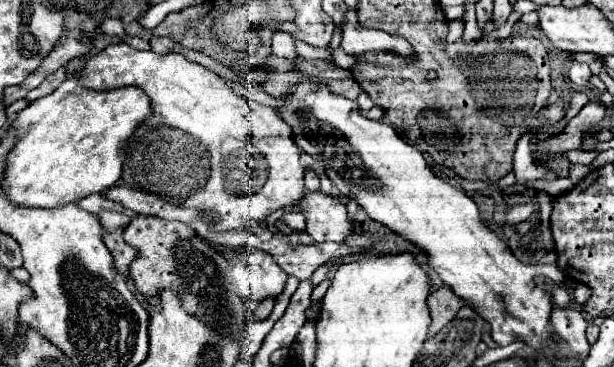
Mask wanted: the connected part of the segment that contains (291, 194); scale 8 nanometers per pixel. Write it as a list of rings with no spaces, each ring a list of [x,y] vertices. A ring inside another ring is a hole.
[[[128,44],[108,46],[84,64],[80,80],[86,88],[94,90],[138,86],[152,100],[154,116],[140,124],[126,146],[128,152],[122,174],[122,182],[126,186],[142,190],[142,184],[154,184],[154,176],[150,176],[146,168],[154,168],[150,160],[162,160],[162,156],[166,156],[170,136],[160,132],[166,128],[168,132],[188,132],[192,138],[202,142],[206,156],[210,156],[210,180],[206,180],[198,192],[178,196],[178,206],[206,212],[214,220],[212,230],[216,232],[234,228],[244,228],[252,234],[268,232],[268,228],[260,226],[260,220],[304,196],[304,166],[300,164],[302,150],[292,140],[292,128],[274,108],[236,94],[216,72],[186,60],[182,54],[164,56],[152,50],[136,50]],[[278,130],[284,130],[280,138]]]

